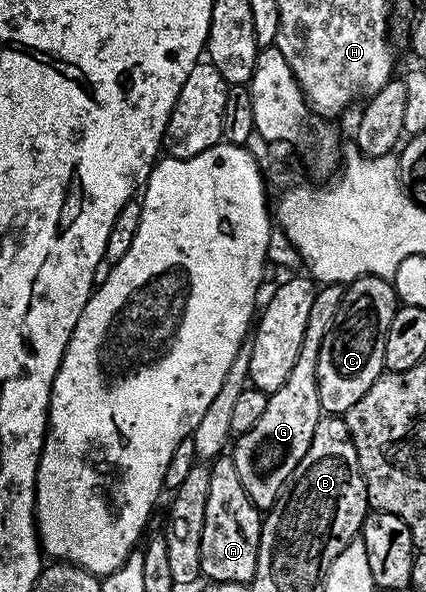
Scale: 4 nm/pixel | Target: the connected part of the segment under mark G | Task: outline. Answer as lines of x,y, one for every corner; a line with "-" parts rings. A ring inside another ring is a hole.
341,284
322,285
315,292
312,311
308,311
308,327
304,327
304,343
300,343
300,355
296,355
296,363
284,387
269,394
268,407
264,407
264,415
256,422
256,427
241,434
233,442
232,456
236,463
236,475
240,475
240,483
244,483
248,499
252,499
259,511
269,511
278,502
282,489
290,484
292,471
296,471
300,459
308,455
318,419
323,416
318,398
320,347
324,343
324,335
328,335
330,326
334,324
343,292

